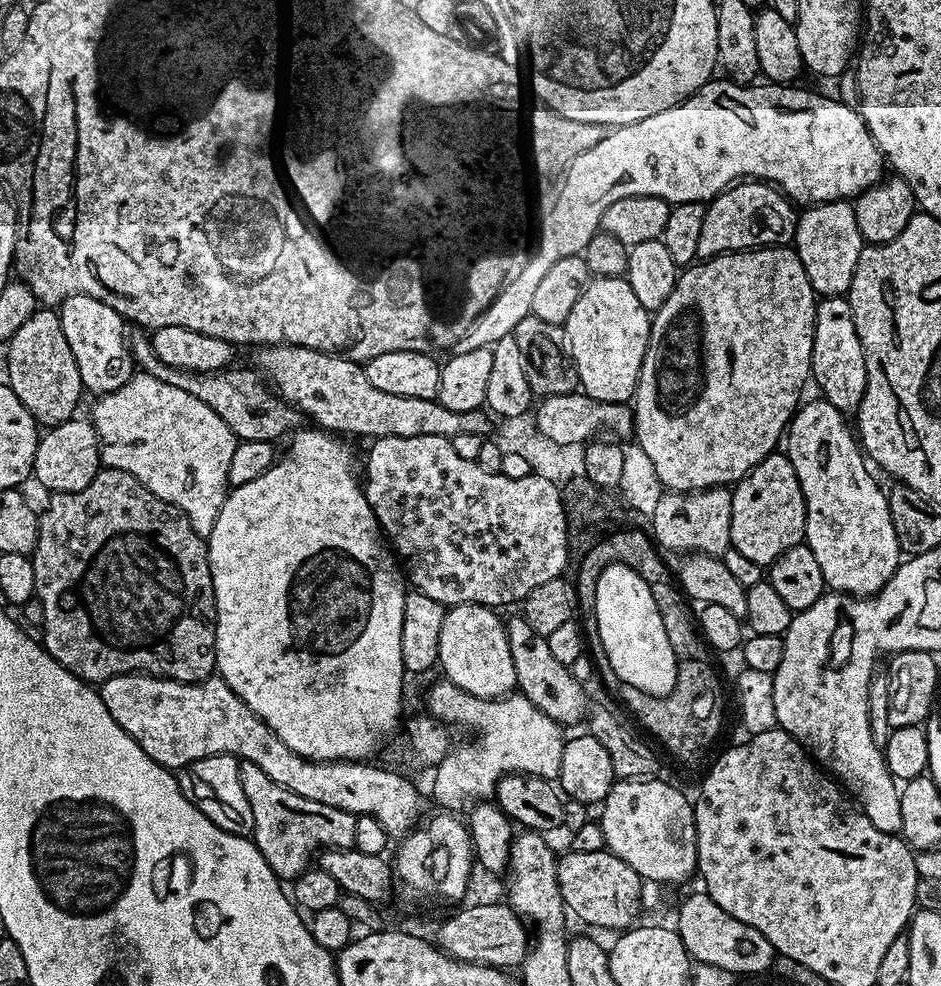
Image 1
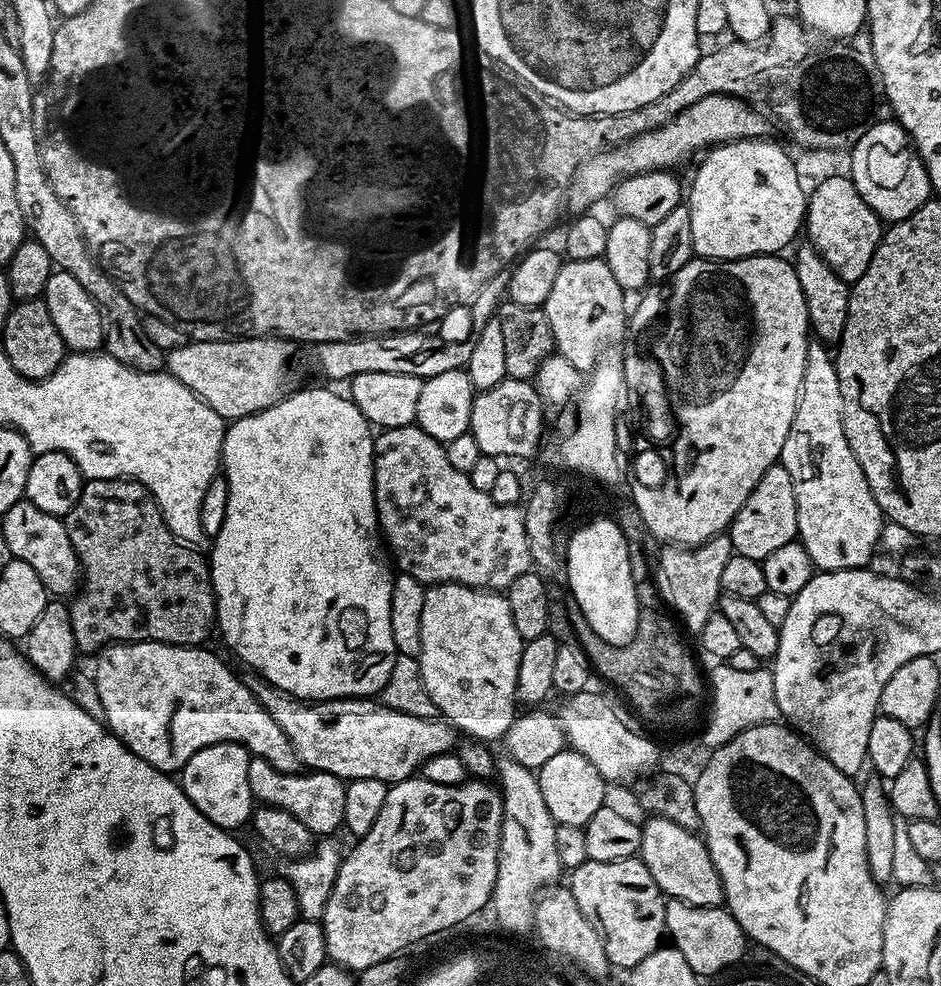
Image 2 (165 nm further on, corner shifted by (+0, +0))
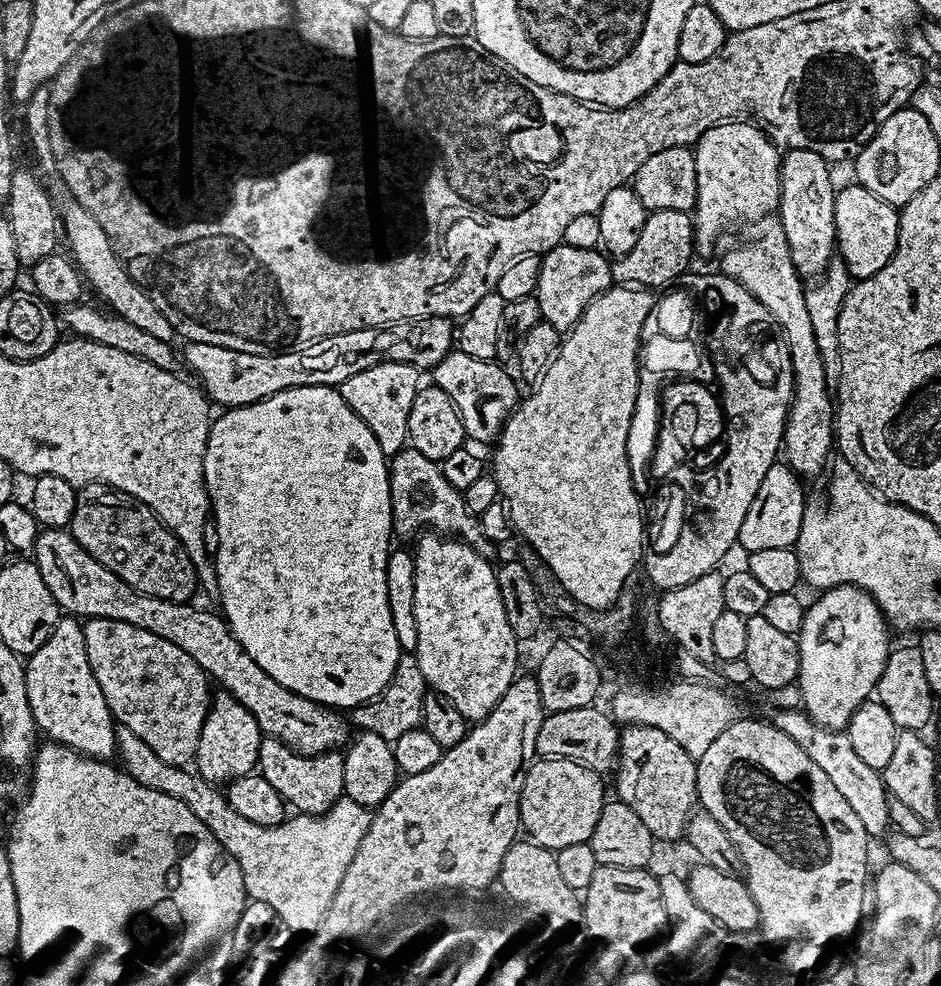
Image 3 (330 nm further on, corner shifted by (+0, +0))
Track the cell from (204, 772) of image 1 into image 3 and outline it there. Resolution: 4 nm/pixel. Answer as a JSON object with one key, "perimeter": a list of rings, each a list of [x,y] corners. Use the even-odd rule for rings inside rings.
{"perimeter":[[[219,695],[211,697],[194,757],[194,768],[198,775],[217,786],[239,776],[247,776],[259,765],[262,739],[258,722],[246,706],[239,704],[232,696]]]}

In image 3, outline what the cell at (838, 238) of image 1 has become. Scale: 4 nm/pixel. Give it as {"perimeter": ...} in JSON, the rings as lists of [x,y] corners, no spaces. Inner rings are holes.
{"perimeter":[[[849,182],[844,189],[841,187],[837,191],[834,202],[836,252],[839,263],[844,265],[853,281],[865,280],[878,274],[878,270],[882,270],[882,266],[890,262],[898,246],[899,221],[897,205],[882,202],[878,194],[870,194],[870,190],[866,190],[861,184]]]}

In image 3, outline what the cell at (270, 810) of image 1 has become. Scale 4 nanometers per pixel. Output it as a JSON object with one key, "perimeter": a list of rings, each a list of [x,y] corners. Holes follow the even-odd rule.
{"perimeter":[[[264,736],[260,742],[258,772],[259,775],[266,778],[266,782],[270,782],[270,786],[274,786],[274,790],[278,790],[285,805],[292,807],[293,804],[296,807],[293,809],[297,813],[306,816],[321,816],[326,810],[330,810],[334,806],[334,802],[338,802],[344,796],[343,760],[344,752],[340,750],[319,753],[317,756],[303,756],[294,749],[288,748],[282,741],[278,741],[274,737]]]}

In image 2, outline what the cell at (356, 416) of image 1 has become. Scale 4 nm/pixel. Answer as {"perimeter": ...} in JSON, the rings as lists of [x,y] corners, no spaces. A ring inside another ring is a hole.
{"perimeter":[[[275,336],[239,340],[192,340],[166,352],[166,371],[226,422],[241,420],[283,400],[293,345]]]}

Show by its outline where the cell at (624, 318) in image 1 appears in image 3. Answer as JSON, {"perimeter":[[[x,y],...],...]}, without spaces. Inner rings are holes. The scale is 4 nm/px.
{"perimeter":[[[563,242],[540,256],[535,298],[540,307],[540,318],[554,326],[557,332],[567,333],[584,313],[591,300],[613,287],[612,265],[609,257],[596,248],[566,246]]]}

